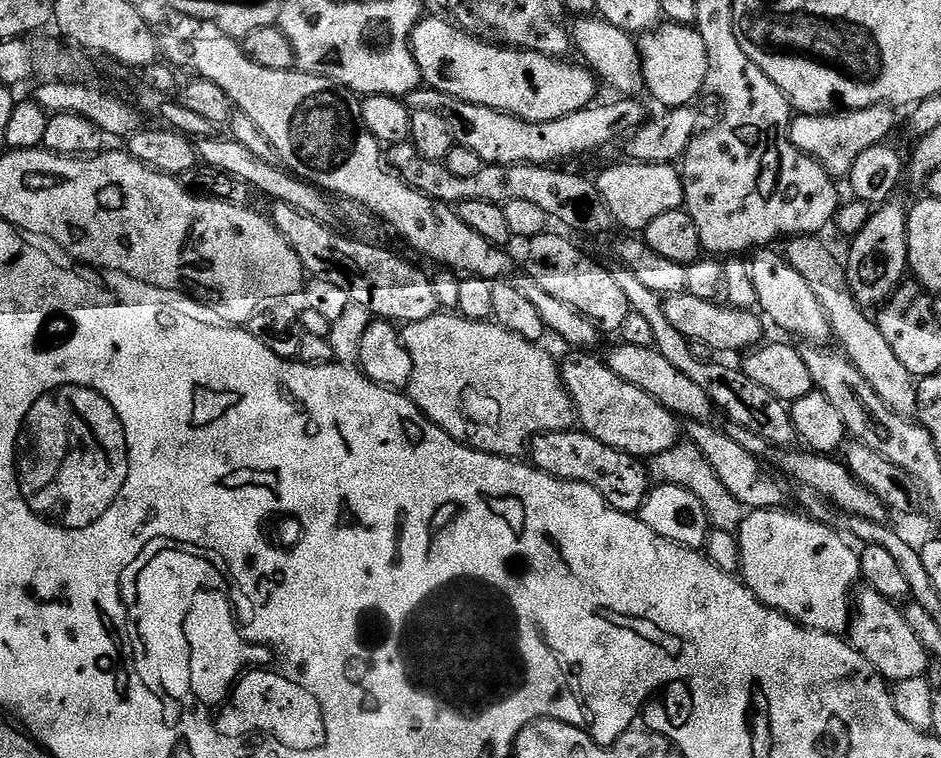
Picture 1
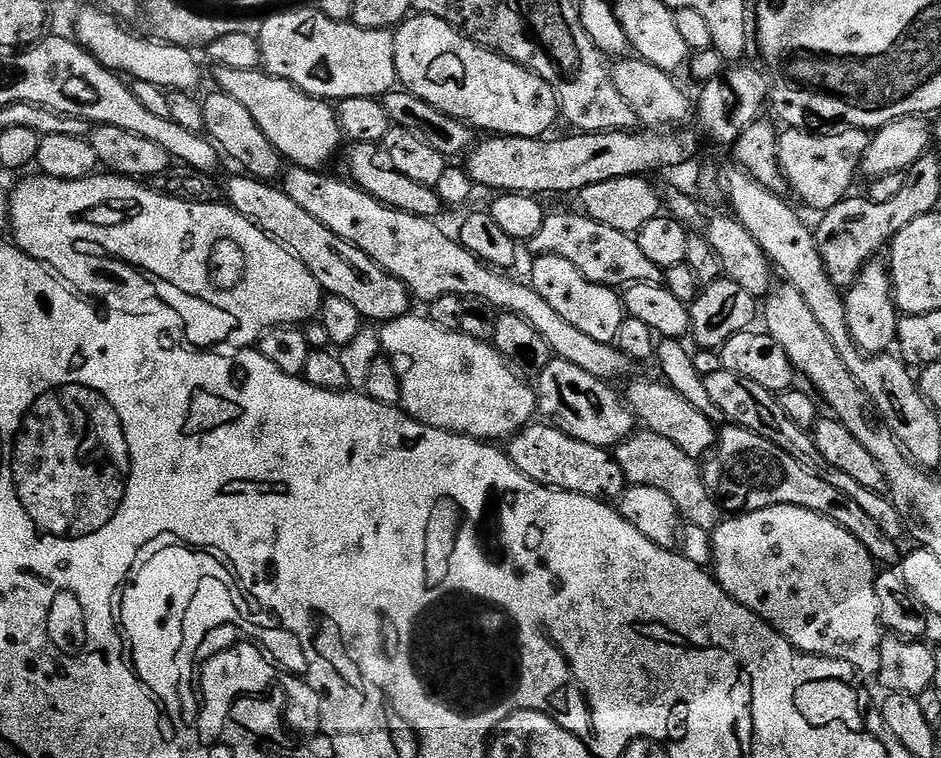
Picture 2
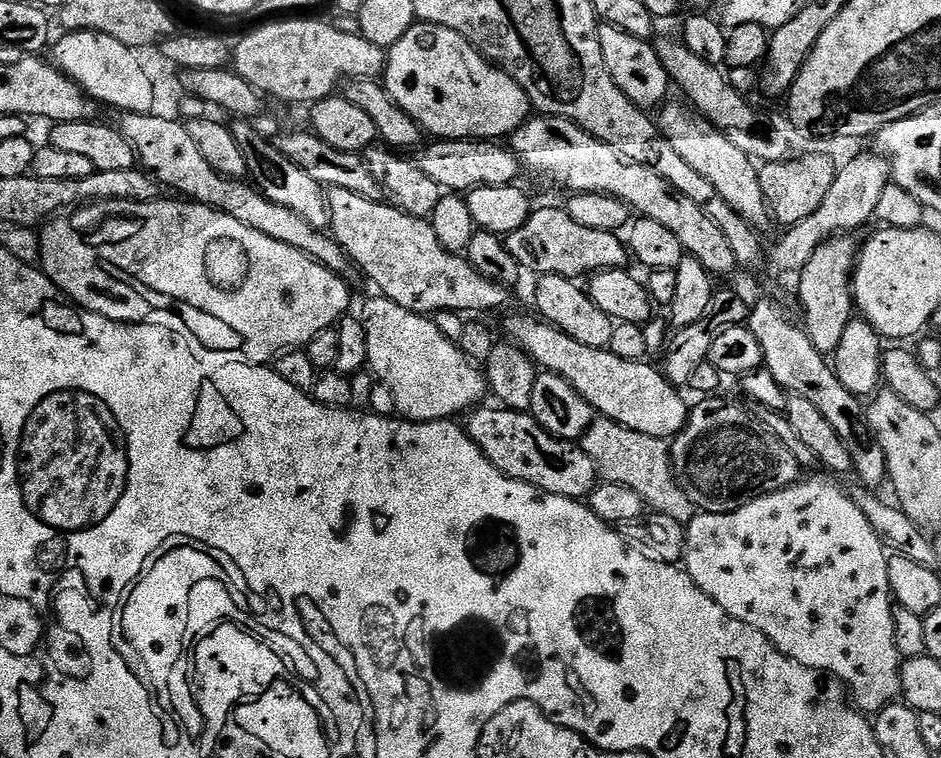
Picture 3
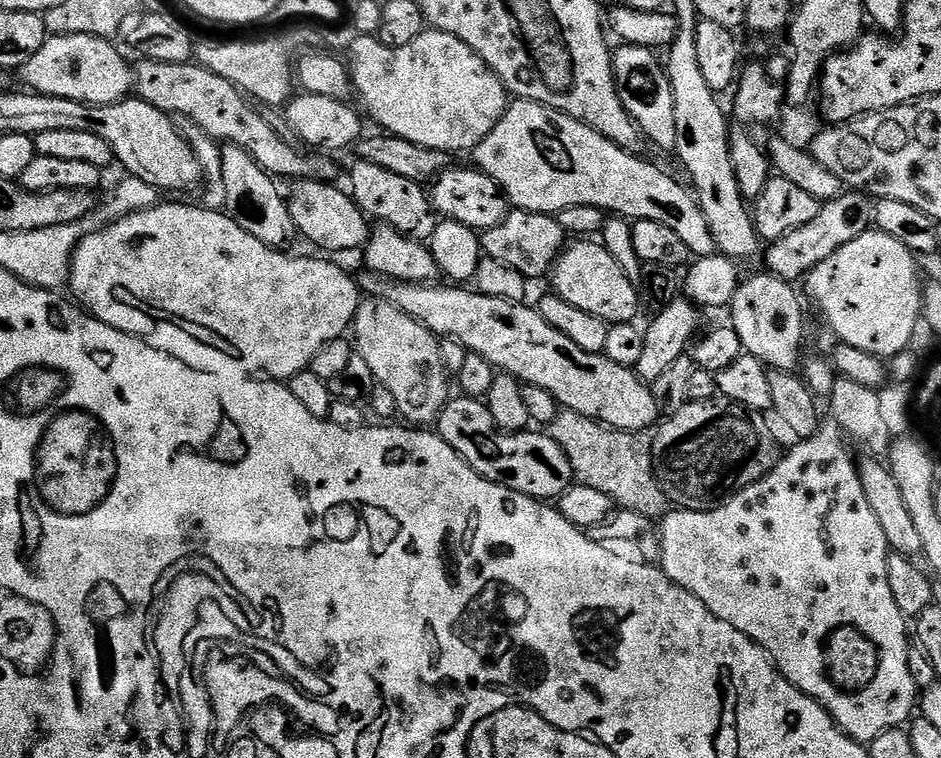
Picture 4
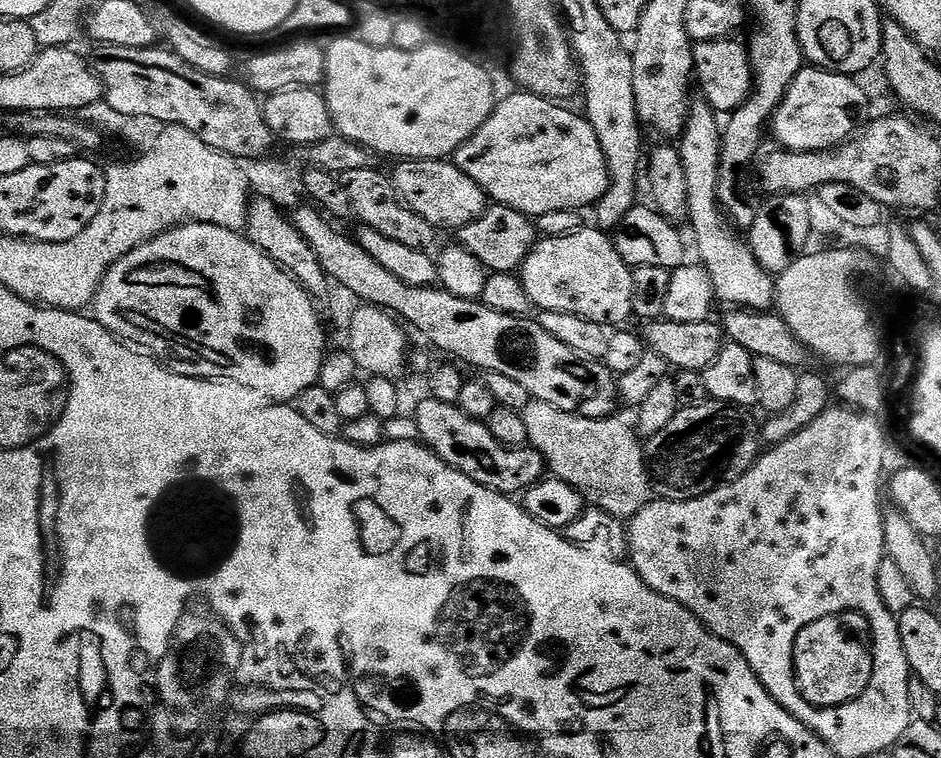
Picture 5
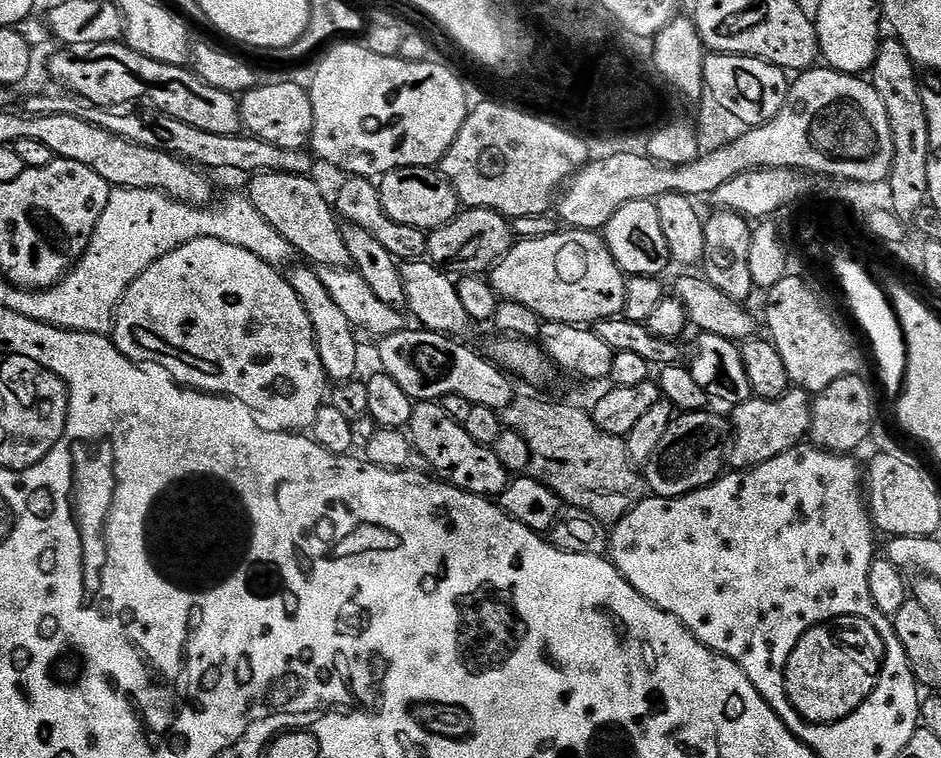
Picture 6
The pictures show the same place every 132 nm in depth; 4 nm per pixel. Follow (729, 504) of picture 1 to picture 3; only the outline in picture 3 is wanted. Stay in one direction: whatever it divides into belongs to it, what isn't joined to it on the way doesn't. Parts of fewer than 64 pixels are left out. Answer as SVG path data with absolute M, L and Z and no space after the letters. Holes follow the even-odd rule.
M596 418L584 432L582 447L586 454L590 454L590 462L594 462L596 475L603 483L630 486L630 490L642 497L651 511L666 514L666 518L674 518L674 522L679 524L687 526L698 515L698 510L690 498L686 498L672 472L669 441L659 440L650 434L638 434L638 430L630 430L613 420Z

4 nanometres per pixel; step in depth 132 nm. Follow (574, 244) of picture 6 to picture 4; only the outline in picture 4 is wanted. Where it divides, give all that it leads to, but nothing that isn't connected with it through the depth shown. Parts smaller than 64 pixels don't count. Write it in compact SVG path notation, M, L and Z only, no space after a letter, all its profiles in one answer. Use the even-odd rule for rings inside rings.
M602 243L573 244L576 244L573 248L572 245L565 247L551 270L551 291L566 302L570 302L570 306L578 306L578 310L586 310L586 314L594 314L594 318L602 318L609 326L633 323L640 312L642 296L638 288L631 284L626 272L618 266L618 262L604 249Z

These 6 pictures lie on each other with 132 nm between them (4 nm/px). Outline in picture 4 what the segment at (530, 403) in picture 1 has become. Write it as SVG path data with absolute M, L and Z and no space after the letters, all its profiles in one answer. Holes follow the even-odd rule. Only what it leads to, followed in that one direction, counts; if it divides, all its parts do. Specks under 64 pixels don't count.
M371 298L365 299L356 312L355 332L355 351L366 358L366 366L374 370L377 385L394 394L397 413L405 416L409 425L431 425L450 399L450 373L444 368L440 356L441 341L413 316L402 314L402 310Z

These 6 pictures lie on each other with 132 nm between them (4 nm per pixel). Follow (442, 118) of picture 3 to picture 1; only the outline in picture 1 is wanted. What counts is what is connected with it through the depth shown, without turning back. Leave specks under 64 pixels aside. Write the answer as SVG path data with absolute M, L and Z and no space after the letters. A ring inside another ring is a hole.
M424 18L412 31L412 53L420 71L421 81L436 92L446 94L454 100L505 112L507 116L516 116L519 120L532 123L554 122L558 118L566 118L566 114L580 112L595 101L592 99L596 96L598 80L587 67L579 63L564 64L568 62L555 56L544 56L541 52L526 52L489 44L469 36L455 23L445 20Z

